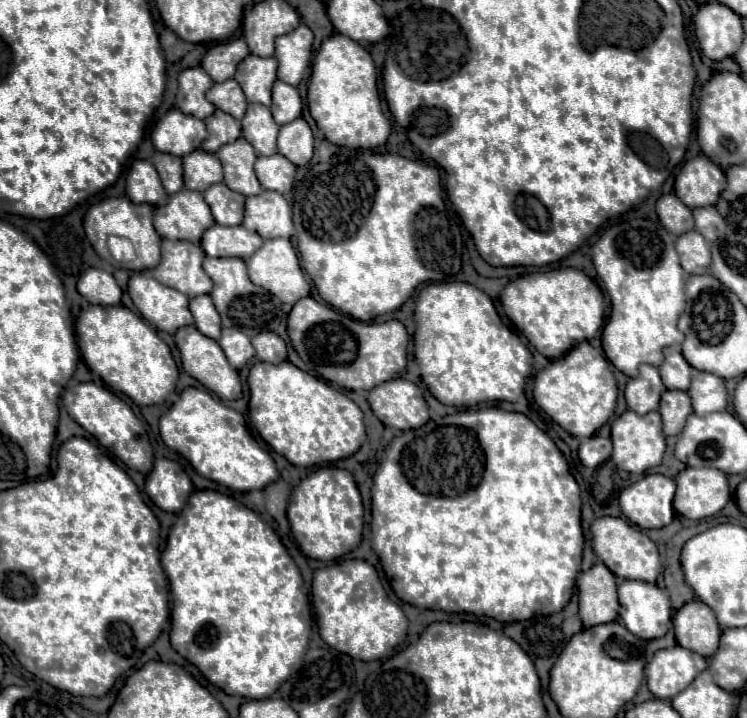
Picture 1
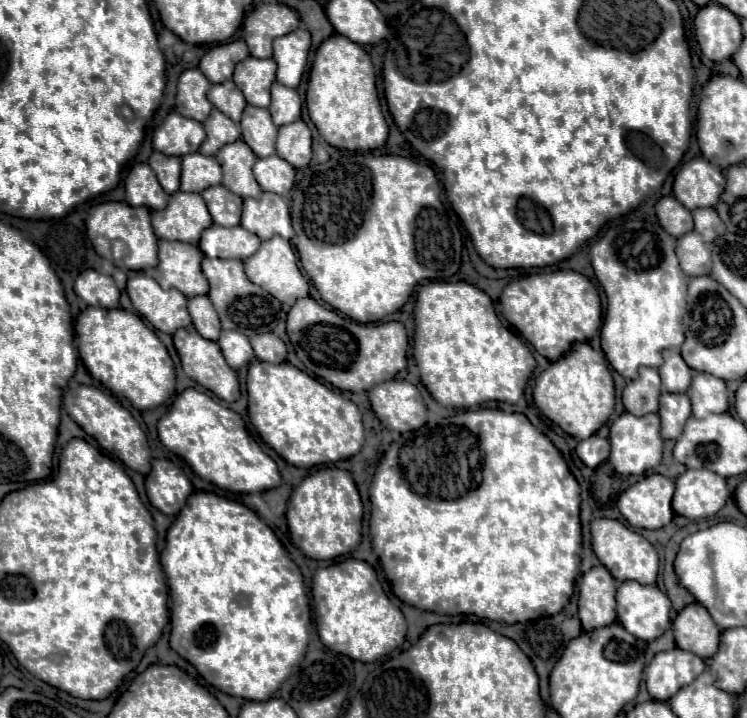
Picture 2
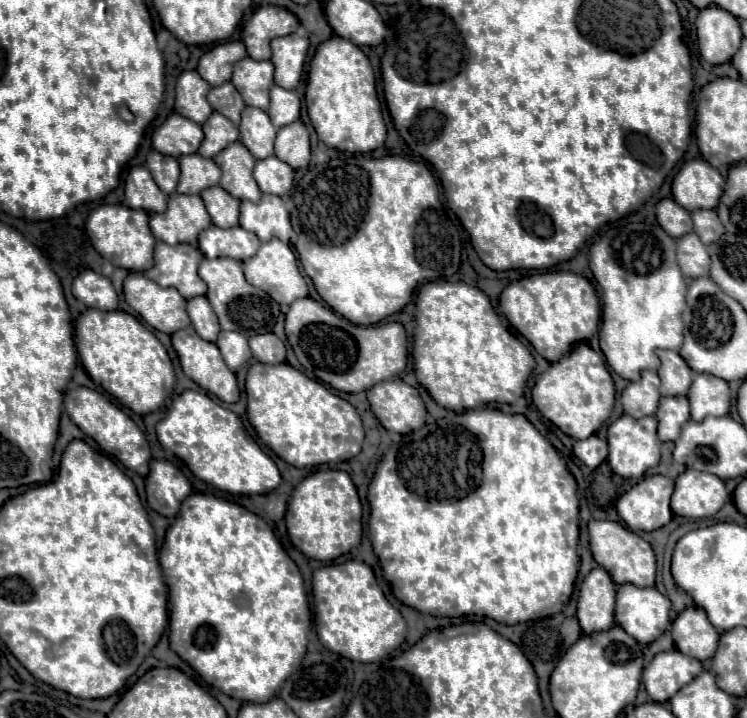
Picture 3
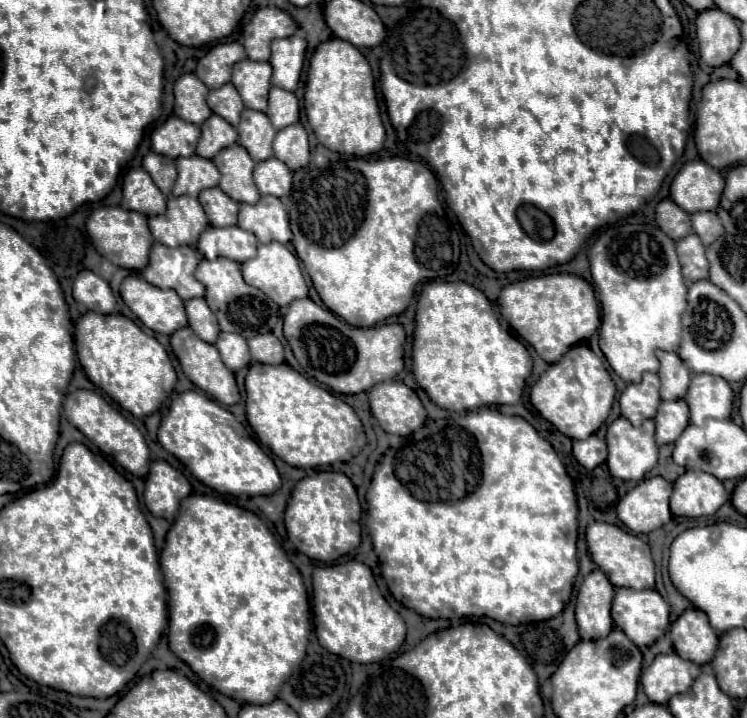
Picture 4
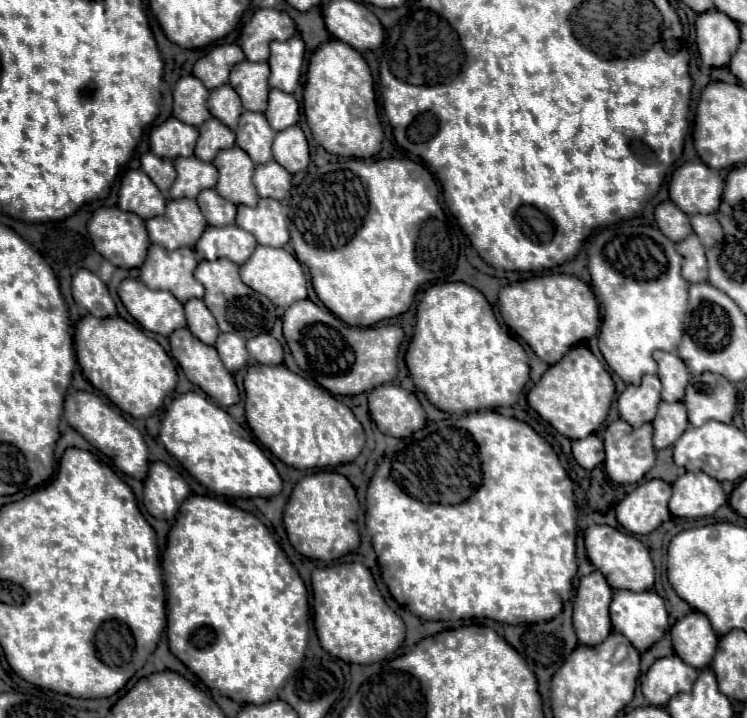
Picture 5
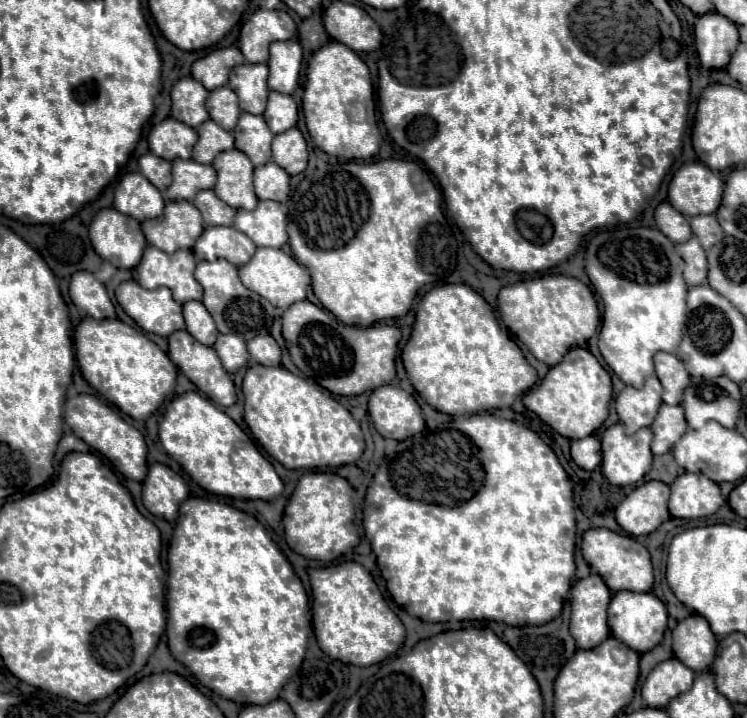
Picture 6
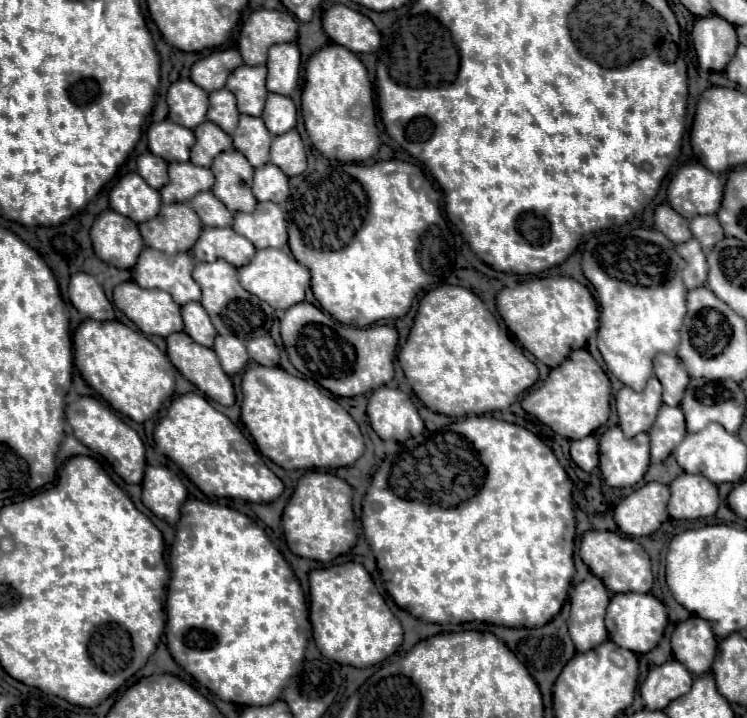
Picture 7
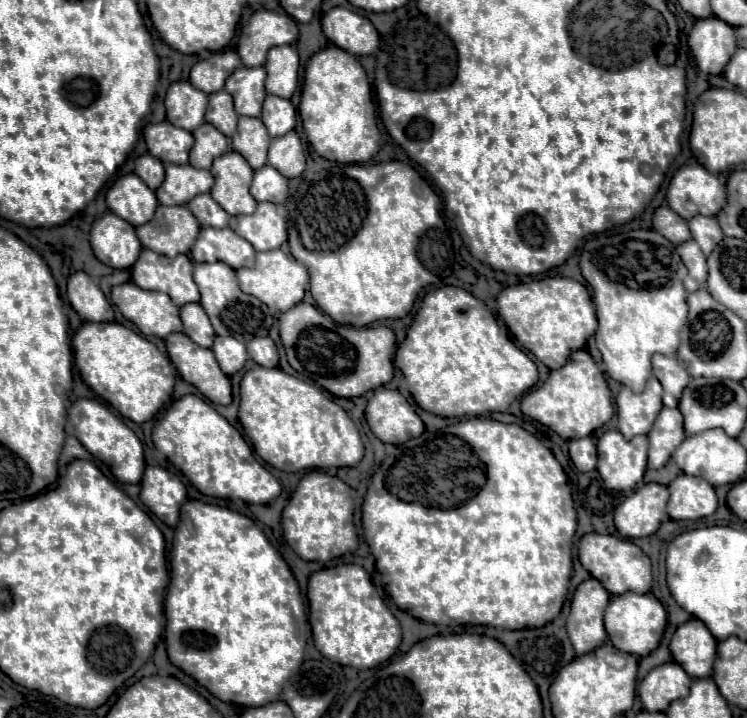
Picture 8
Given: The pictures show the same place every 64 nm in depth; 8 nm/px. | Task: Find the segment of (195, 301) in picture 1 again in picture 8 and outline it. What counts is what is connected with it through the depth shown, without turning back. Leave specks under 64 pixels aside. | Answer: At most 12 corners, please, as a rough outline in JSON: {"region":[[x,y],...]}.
{"region":[[184,304],[184,334],[202,348],[216,336],[200,304]]}

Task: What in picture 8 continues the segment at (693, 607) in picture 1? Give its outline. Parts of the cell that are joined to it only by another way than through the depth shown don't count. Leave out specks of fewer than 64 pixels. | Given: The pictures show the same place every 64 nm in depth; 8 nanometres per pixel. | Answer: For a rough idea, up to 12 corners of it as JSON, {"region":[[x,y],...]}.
{"region":[[690,618],[670,652],[688,676],[708,678],[716,638]]}

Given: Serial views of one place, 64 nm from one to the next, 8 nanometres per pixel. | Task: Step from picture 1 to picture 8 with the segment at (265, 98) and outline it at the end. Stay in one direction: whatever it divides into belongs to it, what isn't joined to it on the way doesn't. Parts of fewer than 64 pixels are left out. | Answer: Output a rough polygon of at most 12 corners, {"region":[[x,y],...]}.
{"region":[[240,66],[226,80],[240,116],[260,116],[264,68]]}

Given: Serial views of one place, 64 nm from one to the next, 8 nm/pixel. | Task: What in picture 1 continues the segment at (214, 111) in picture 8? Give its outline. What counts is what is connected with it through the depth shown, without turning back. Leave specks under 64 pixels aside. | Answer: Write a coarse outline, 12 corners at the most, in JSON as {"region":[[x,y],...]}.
{"region":[[224,80],[208,90],[208,100],[242,120],[246,96],[236,80]]}

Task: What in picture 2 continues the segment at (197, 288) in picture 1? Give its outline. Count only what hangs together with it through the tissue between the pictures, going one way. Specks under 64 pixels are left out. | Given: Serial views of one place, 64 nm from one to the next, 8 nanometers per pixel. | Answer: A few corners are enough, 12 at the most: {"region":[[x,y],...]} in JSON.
{"region":[[158,242],[146,274],[184,296],[208,294],[204,254],[184,242]]}

